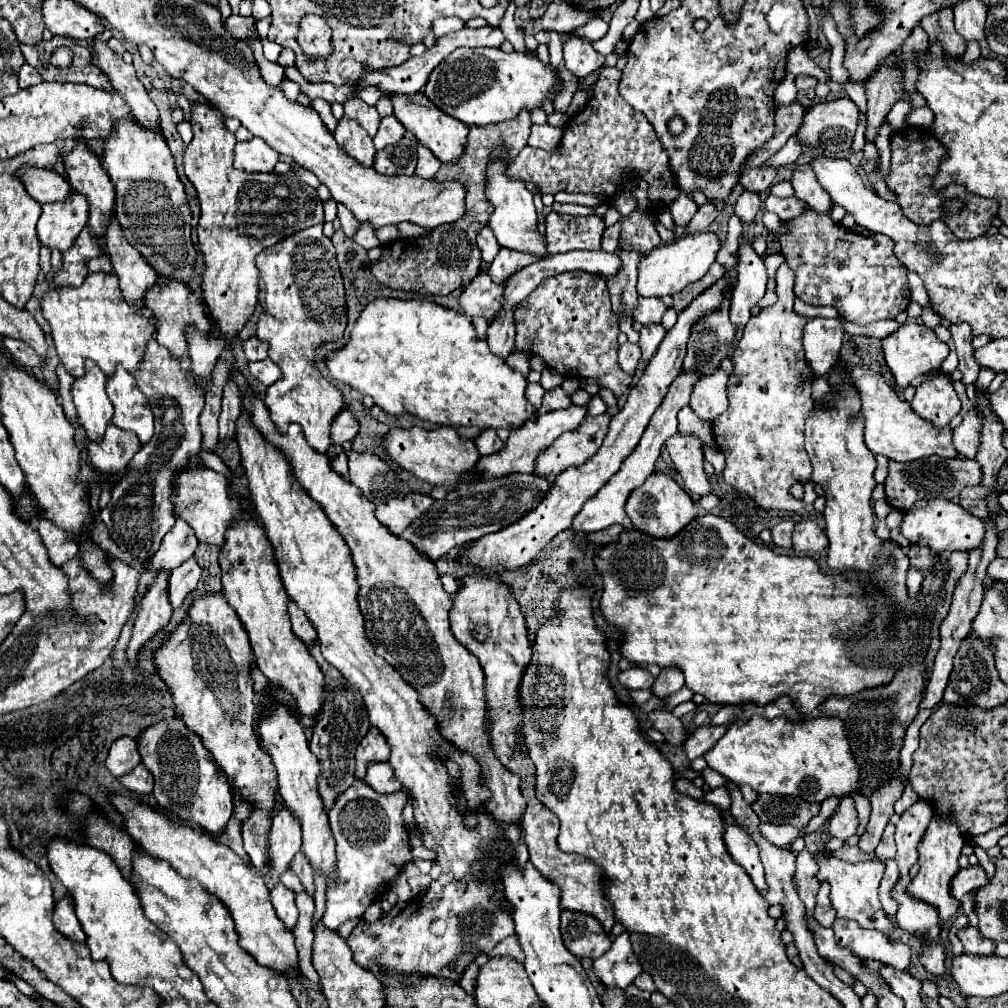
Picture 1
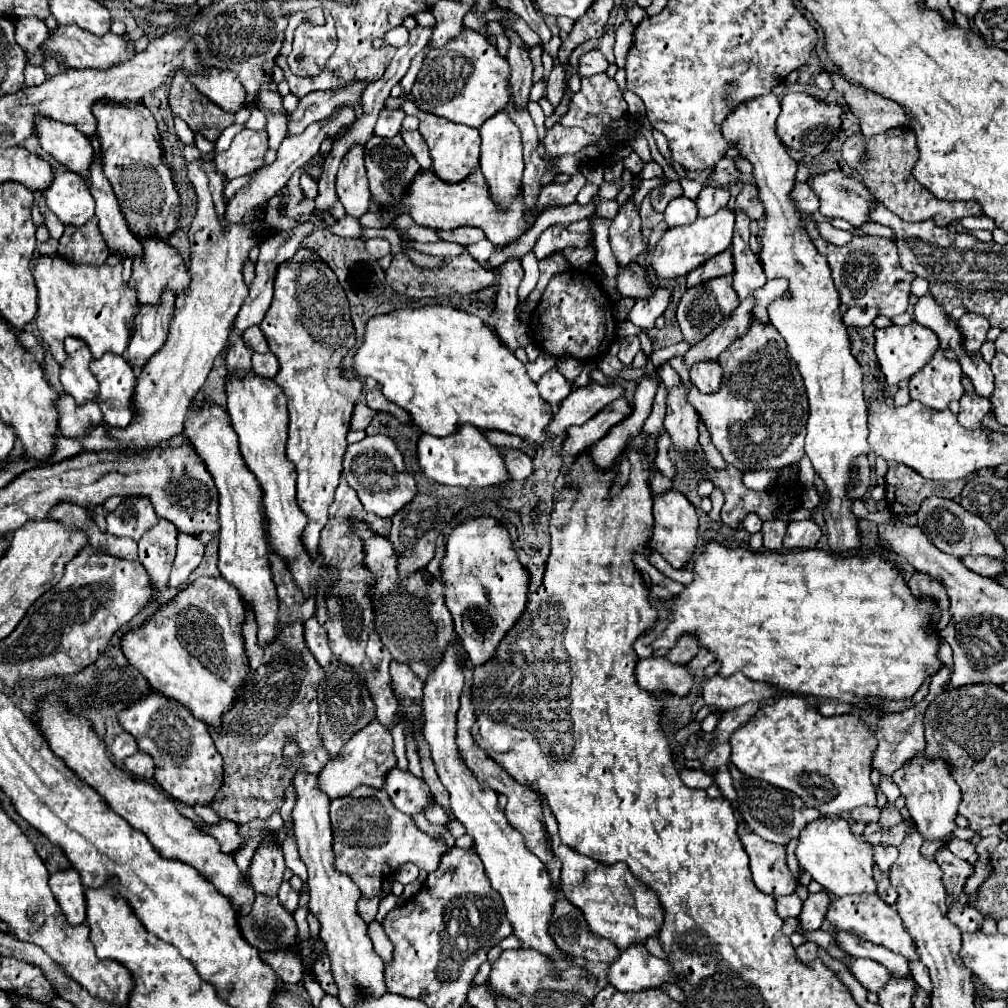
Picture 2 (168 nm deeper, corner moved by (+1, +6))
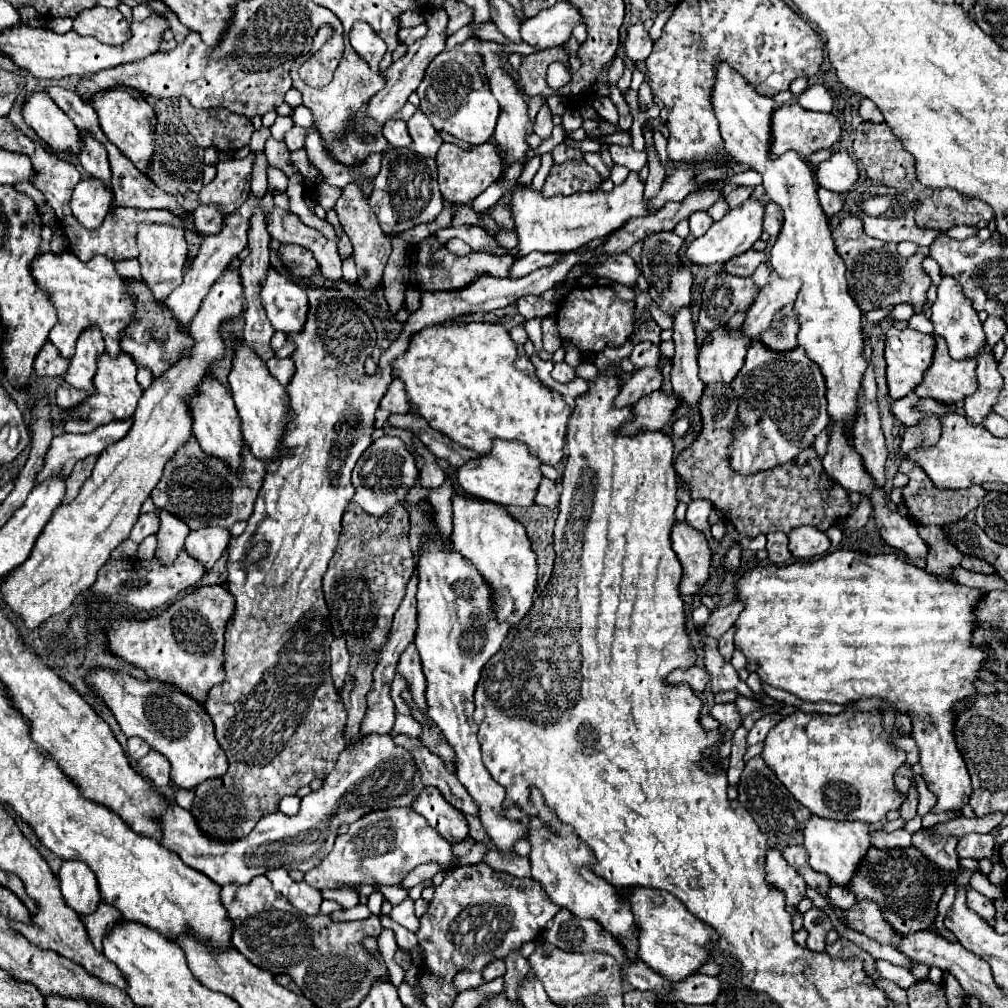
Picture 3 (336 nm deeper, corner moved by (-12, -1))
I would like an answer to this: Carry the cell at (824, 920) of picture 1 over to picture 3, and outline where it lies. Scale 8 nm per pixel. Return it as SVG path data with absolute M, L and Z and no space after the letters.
M811 908L809 912L805 912L803 914L803 926L809 932L807 948L815 950L815 952L823 952L825 950L825 936L829 930L833 930L831 918L825 914L825 910Z

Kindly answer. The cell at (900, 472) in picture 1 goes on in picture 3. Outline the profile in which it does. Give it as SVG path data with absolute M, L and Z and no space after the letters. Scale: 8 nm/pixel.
M901 460L899 472L903 472L909 478L907 486L903 488L903 500L909 510L909 518L919 526L955 522L957 518L967 516L985 496L985 490L981 486L969 486L963 492L961 490L939 490L933 486L933 482L929 482L929 476L911 460Z

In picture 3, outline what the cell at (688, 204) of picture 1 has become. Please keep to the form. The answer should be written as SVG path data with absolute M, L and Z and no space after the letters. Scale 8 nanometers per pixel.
M693 212L689 216L689 228L693 236L703 236L713 224L713 218L707 212Z

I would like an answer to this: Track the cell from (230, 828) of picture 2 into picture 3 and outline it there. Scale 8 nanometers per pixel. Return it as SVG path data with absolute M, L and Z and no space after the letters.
M369 734L349 744L339 754L337 766L325 778L323 786L301 800L301 810L297 816L273 812L261 818L251 830L251 834L239 838L237 842L213 842L209 834L201 834L201 830L197 830L197 822L193 820L191 812L179 806L169 806L161 818L161 844L171 852L179 854L187 866L203 872L219 886L229 882L247 884L255 876L265 874L265 870L271 868L295 868L307 872L319 866L333 850L337 826L355 822L363 814L373 810L411 806L411 802L421 790L423 782L413 756L403 746L397 746L389 734Z

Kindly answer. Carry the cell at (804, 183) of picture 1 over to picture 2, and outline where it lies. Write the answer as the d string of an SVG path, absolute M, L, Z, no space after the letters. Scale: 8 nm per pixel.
M840 171L814 175L808 183L820 197L820 213L834 219L846 219L852 225L864 225L870 221L870 211L878 203L870 189L856 177L848 177Z

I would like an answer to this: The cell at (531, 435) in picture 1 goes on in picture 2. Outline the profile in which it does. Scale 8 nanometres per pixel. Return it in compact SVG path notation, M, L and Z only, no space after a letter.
M590 383L586 387L580 387L572 391L564 401L560 411L554 415L552 423L546 429L546 439L552 439L572 425L582 425L588 419L592 419L596 413L600 413L608 403L614 399L622 397L624 389L620 385L608 383L608 385L598 385Z

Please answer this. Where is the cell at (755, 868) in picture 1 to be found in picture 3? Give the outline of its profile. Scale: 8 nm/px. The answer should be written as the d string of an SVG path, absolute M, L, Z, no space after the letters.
M771 848L765 858L765 872L767 872L767 882L775 890L781 890L787 896L787 904L797 906L807 892L805 880L787 864L783 858L783 852L777 848Z

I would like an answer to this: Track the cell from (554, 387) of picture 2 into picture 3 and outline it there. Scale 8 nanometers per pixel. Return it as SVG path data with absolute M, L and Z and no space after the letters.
M561 362L561 364L555 364L555 368L553 368L551 376L553 376L557 382L561 382L561 384L567 384L567 382L571 382L571 380L575 378L575 370L573 370L569 364Z

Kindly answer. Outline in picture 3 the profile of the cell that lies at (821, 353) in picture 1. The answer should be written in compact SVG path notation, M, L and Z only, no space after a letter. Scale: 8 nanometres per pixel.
M901 304L901 306L895 306L891 312L889 312L889 320L909 320L913 316L913 308L909 304Z

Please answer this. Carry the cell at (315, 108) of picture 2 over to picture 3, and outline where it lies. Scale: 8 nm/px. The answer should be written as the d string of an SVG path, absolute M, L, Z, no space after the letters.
M293 126L293 128L285 134L285 144L287 144L289 150L299 150L299 148L303 148L305 138L307 138L307 130L301 128L301 126Z

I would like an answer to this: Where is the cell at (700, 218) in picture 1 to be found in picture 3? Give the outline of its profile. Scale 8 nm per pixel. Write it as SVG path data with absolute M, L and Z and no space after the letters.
M737 186L735 190L731 190L727 196L725 196L725 202L729 208L739 208L749 196L751 196L751 190L749 186Z

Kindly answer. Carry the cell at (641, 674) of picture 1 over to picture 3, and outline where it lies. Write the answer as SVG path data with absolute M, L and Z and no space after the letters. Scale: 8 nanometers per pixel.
M691 666L691 668L687 668L687 670L673 670L673 672L665 678L665 682L667 682L669 686L689 684L695 692L703 692L705 686L707 686L707 682L709 682L709 674L707 674L707 670L703 670L703 668L699 668L699 666Z

